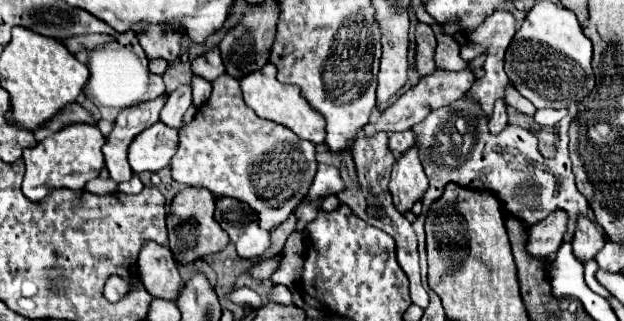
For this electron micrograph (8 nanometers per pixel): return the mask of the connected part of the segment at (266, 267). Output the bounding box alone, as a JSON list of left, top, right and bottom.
[249,254,279,280]

